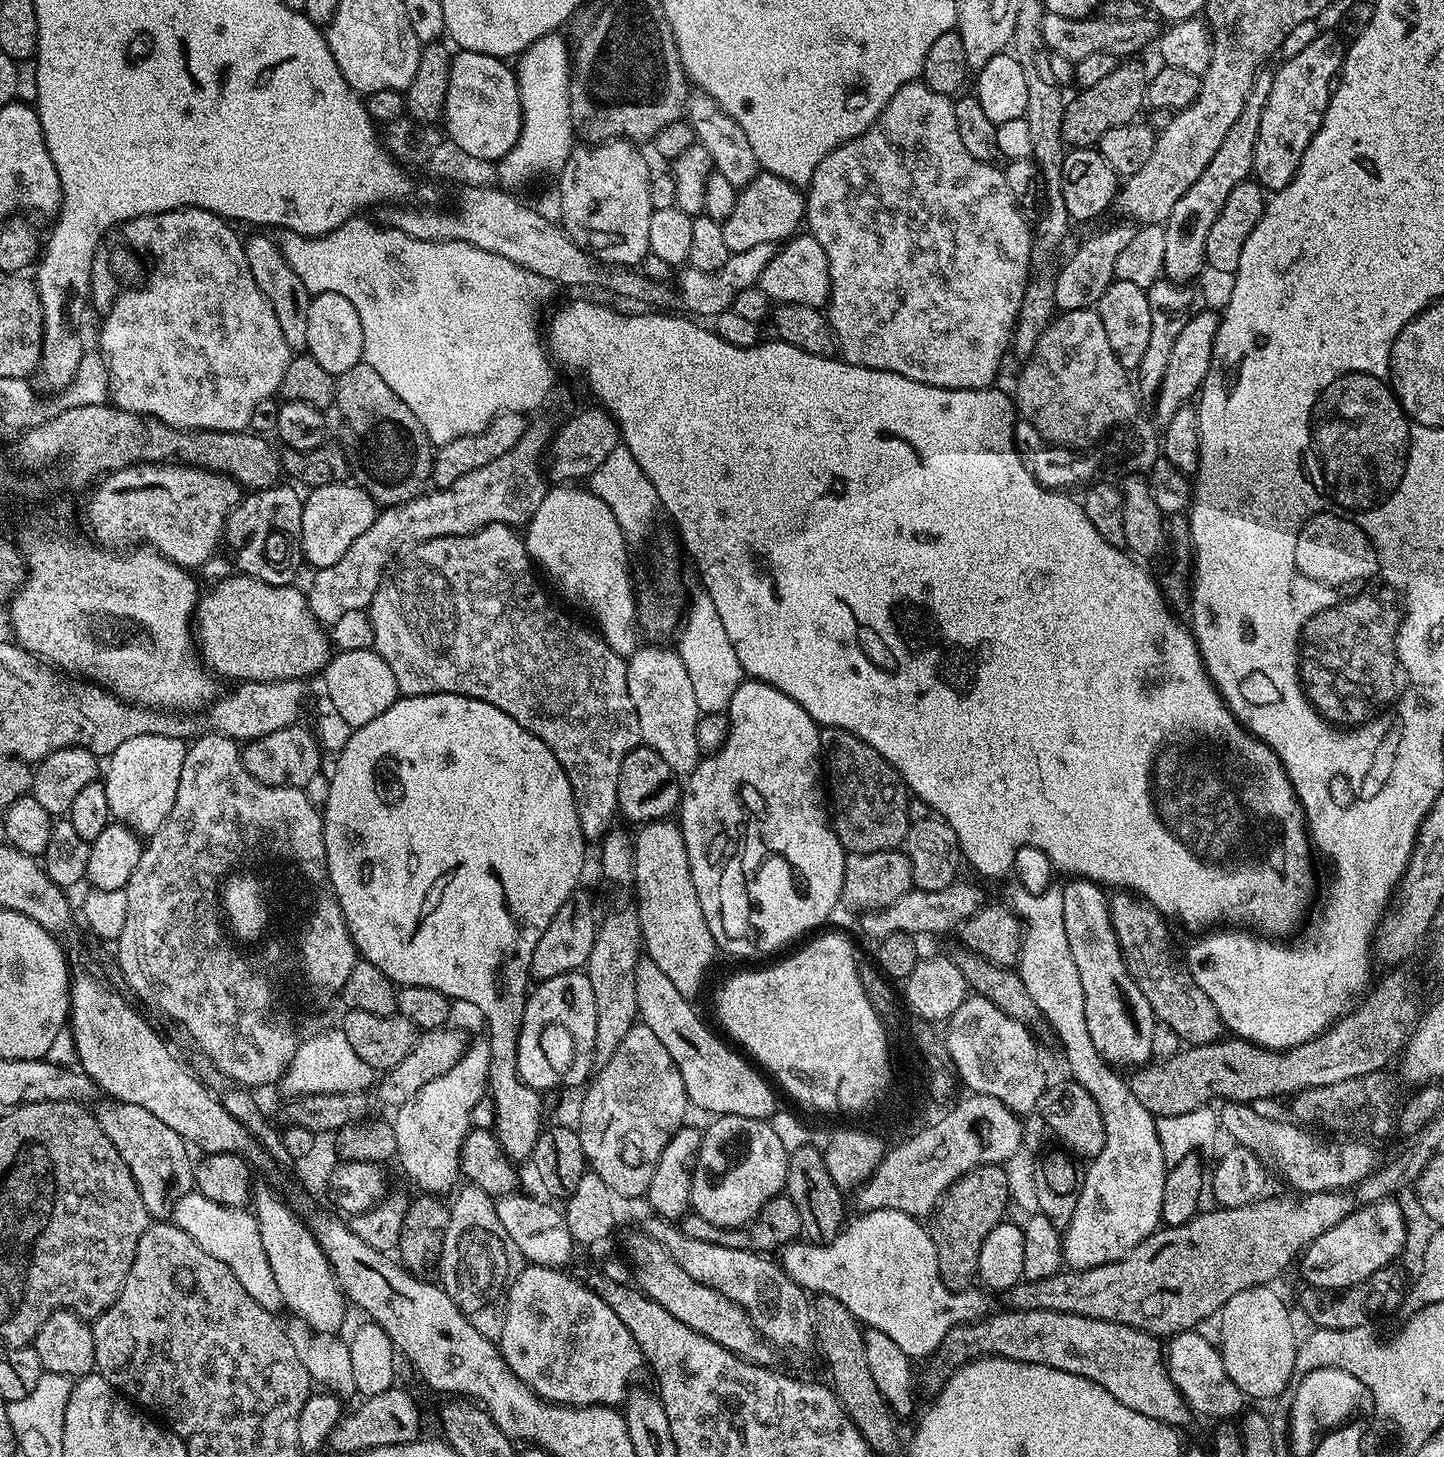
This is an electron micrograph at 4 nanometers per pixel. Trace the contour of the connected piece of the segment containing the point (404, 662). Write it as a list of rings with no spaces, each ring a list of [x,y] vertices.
[[[488,524],[484,528],[479,528],[478,531],[470,533],[469,536],[447,536],[437,540],[427,540],[424,544],[414,546],[409,552],[405,552],[403,556],[399,557],[395,567],[380,581],[372,603],[366,609],[374,626],[372,648],[390,666],[391,673],[394,674],[398,684],[400,696],[458,694],[459,696],[478,698],[482,702],[490,702],[490,706],[498,706],[498,710],[510,714],[510,718],[514,718],[514,722],[518,722],[518,726],[522,726],[538,738],[542,738],[542,742],[546,742],[546,746],[550,746],[554,758],[558,758],[562,770],[566,770],[566,778],[570,782],[572,793],[576,795],[576,809],[585,841],[600,842],[612,831],[614,828],[612,819],[617,819],[618,816],[618,778],[622,762],[626,758],[626,754],[630,754],[642,744],[638,714],[634,710],[634,702],[630,698],[630,690],[626,686],[628,665],[625,657],[616,653],[606,643],[599,631],[593,630],[591,627],[588,629],[586,625],[579,624],[574,617],[567,616],[562,609],[552,605],[551,598],[544,593],[543,586],[536,581],[536,576],[532,573],[534,561],[528,554],[528,545],[522,539],[521,533],[519,536],[516,532],[519,531],[515,527],[506,524]]]

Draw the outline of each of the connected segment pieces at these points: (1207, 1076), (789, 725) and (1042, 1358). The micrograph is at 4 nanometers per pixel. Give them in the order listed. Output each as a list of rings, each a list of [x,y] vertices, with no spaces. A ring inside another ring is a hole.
[[[1402,970],[1393,971],[1393,976],[1386,977],[1376,989],[1373,987],[1372,994],[1361,1008],[1355,1007],[1347,1016],[1337,1020],[1327,1032],[1313,1036],[1297,1048],[1273,1050],[1239,1038],[1222,1038],[1212,1044],[1185,1047],[1185,1052],[1170,1057],[1165,1064],[1149,1062],[1135,1069],[1127,1077],[1127,1084],[1132,1088],[1138,1102],[1142,1102],[1146,1110],[1150,1110],[1153,1116],[1159,1118],[1195,1112],[1197,1108],[1211,1105],[1211,1100],[1257,1102],[1256,1100],[1268,1100],[1271,1096],[1291,1098],[1298,1092],[1305,1092],[1307,1088],[1321,1088],[1350,1078],[1385,1071],[1389,1067],[1387,1064],[1392,1059],[1393,1063],[1403,1053],[1404,1045],[1422,1015],[1420,992],[1416,989],[1415,982],[1406,973],[1398,971]]]
[[[745,678],[738,686],[738,690],[734,690],[734,698],[730,698],[727,713],[730,734],[726,742],[718,751],[705,755],[693,772],[687,773],[678,805],[678,823],[682,830],[682,838],[686,842],[686,854],[690,862],[690,874],[694,878],[694,890],[698,890],[698,902],[702,902],[702,914],[706,914],[706,926],[710,926],[710,934],[717,949],[721,953],[729,952],[732,956],[768,956],[771,952],[778,951],[783,944],[798,939],[803,932],[826,923],[828,915],[835,910],[836,904],[838,908],[841,903],[846,853],[830,823],[830,808],[826,803],[825,789],[822,787],[820,728],[816,721],[810,718],[810,714],[806,714],[806,710],[802,710],[802,706],[798,706],[798,702],[794,702],[794,698],[782,694],[782,690],[751,678]]]
[[[1050,1310],[1003,1311],[989,1314],[975,1323],[959,1324],[949,1330],[940,1348],[924,1364],[922,1384],[929,1388],[929,1393],[939,1392],[944,1381],[969,1358],[995,1354],[1007,1360],[1050,1366],[1054,1370],[1066,1370],[1070,1374],[1090,1378],[1098,1382],[1098,1386],[1110,1390],[1110,1394],[1114,1394],[1122,1406],[1130,1406],[1130,1410],[1138,1410],[1138,1414],[1146,1414],[1146,1418],[1171,1424],[1177,1430],[1194,1420],[1192,1409],[1170,1378],[1161,1341],[1149,1332],[1078,1314]]]

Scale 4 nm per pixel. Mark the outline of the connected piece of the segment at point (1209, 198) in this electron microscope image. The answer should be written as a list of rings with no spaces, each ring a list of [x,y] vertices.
[[[1268,70],[1256,73],[1254,86],[1246,98],[1246,106],[1242,106],[1242,114],[1238,114],[1234,126],[1230,126],[1222,146],[1218,146],[1218,151],[1214,153],[1214,158],[1210,158],[1206,170],[1202,170],[1198,182],[1194,182],[1194,186],[1190,186],[1190,190],[1186,190],[1182,198],[1178,198],[1174,210],[1170,210],[1170,218],[1164,224],[1166,234],[1164,276],[1167,279],[1177,282],[1195,281],[1194,278],[1199,274],[1200,268],[1205,267],[1206,234],[1210,234],[1210,226],[1214,226],[1218,214],[1222,214],[1222,206],[1226,206],[1230,190],[1234,190],[1234,186],[1238,186],[1253,175],[1252,163],[1260,133],[1262,110],[1266,110],[1266,102],[1270,98],[1272,77],[1273,73]]]

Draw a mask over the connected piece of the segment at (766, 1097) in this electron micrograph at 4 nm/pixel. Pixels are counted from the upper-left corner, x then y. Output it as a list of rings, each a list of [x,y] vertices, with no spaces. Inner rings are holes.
[[[641,959],[636,968],[636,978],[639,1019],[647,1028],[654,1030],[658,1042],[662,1042],[670,1058],[674,1058],[674,1066],[678,1066],[678,1074],[682,1074],[688,1103],[693,1109],[712,1112],[713,1117],[741,1116],[768,1120],[775,1115],[778,1103],[772,1093],[773,1085],[766,1079],[765,1073],[753,1067],[735,1047],[727,1048],[700,1021],[699,1014],[692,1009],[693,1001],[678,994],[678,986],[674,986],[674,982],[658,970],[654,961]]]

